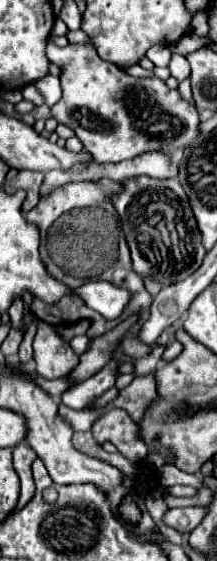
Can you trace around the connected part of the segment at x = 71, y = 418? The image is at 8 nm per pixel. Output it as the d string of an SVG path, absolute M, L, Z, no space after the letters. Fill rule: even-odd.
M60 405L60 417L62 417L64 421L68 421L74 431L90 431L90 427L92 427L92 423L96 421L98 415L100 415L100 413L96 413L96 411L94 411L94 413L86 411L86 409L74 411L74 409L68 409L68 407Z

